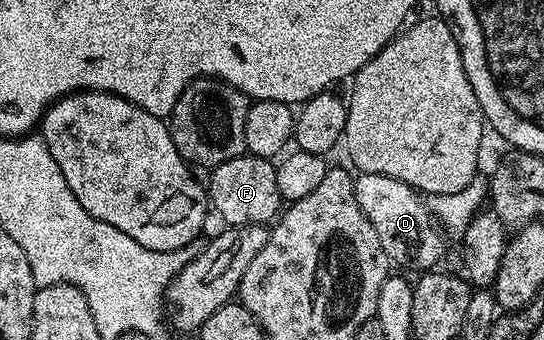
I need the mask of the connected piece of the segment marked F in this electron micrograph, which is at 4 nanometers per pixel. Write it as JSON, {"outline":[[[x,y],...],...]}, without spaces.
{"outline":[[[245,152],[228,163],[220,163],[209,170],[208,201],[227,226],[264,225],[269,226],[279,216],[284,202],[280,187],[276,187],[276,165],[269,157],[253,157]]]}

